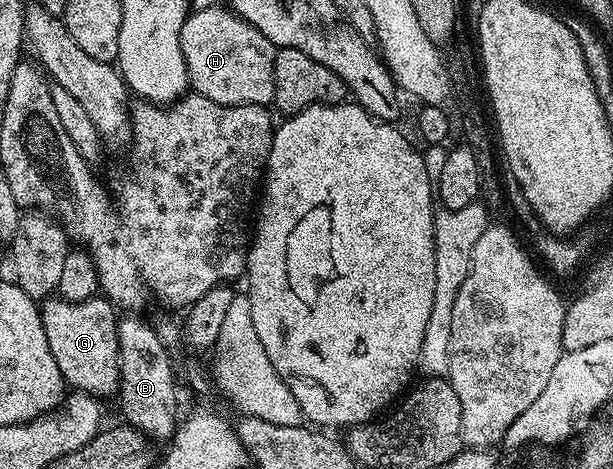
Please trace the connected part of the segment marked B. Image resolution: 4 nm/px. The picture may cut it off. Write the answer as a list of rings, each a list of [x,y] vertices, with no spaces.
[[[125,315],[117,322],[117,338],[121,352],[121,383],[119,398],[121,397],[121,413],[128,424],[134,425],[139,431],[149,436],[150,441],[168,442],[177,431],[179,416],[177,417],[177,385],[173,382],[173,361],[170,350],[165,348],[159,339],[156,328],[141,318],[141,315]]]

